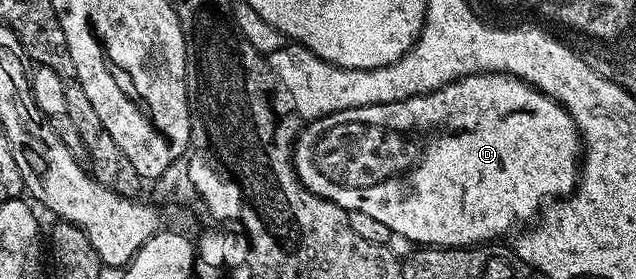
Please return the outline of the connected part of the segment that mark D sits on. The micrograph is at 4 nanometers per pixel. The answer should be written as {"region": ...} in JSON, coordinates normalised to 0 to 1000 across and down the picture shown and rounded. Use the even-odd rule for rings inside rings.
{"region":[[[796,262],[783,265],[777,272],[769,297],[769,312],[775,326],[764,326],[763,315],[753,312],[753,283],[745,269],[731,269],[725,283],[715,287],[714,297],[701,297],[698,312],[690,312],[686,326],[676,326],[673,341],[646,341],[642,355],[627,355],[623,369],[588,369],[586,376],[574,376],[572,384],[563,384],[561,391],[542,391],[541,398],[531,398],[530,405],[517,405],[511,419],[503,427],[491,427],[481,444],[483,455],[476,473],[472,477],[470,491],[462,502],[462,591],[465,620],[470,627],[470,642],[476,652],[478,667],[486,674],[492,692],[498,695],[500,706],[514,710],[517,724],[530,731],[531,742],[539,746],[541,756],[566,756],[568,763],[580,763],[580,778],[593,778],[593,792],[601,792],[604,806],[612,806],[612,821],[623,846],[632,849],[642,864],[654,864],[653,857],[660,857],[660,875],[671,878],[692,842],[692,860],[706,864],[711,885],[744,885],[748,878],[764,875],[767,864],[783,860],[786,849],[783,842],[791,842],[796,835],[802,814],[810,814],[814,799],[822,799],[821,806],[829,806],[836,796],[849,767],[851,746],[862,724],[862,717],[873,720],[881,706],[890,706],[899,695],[906,656],[909,652],[909,631],[912,616],[912,577],[914,577],[914,513],[909,495],[904,495],[907,477],[907,459],[904,448],[904,430],[899,427],[895,401],[890,398],[887,384],[879,380],[865,341],[855,341],[854,330],[847,326],[846,315],[836,312],[833,297],[825,294],[824,283],[814,283],[811,269],[800,269]],[[789,333],[797,348],[818,348],[818,355],[810,355],[805,362],[803,376],[797,369],[785,373],[785,344]]]}

